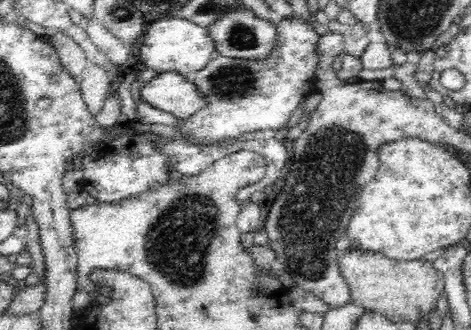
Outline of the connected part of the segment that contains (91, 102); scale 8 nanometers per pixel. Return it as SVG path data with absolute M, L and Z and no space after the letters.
M88 62L87 67L77 79L89 115L95 119L110 96L108 92L113 78L104 66L97 62Z

